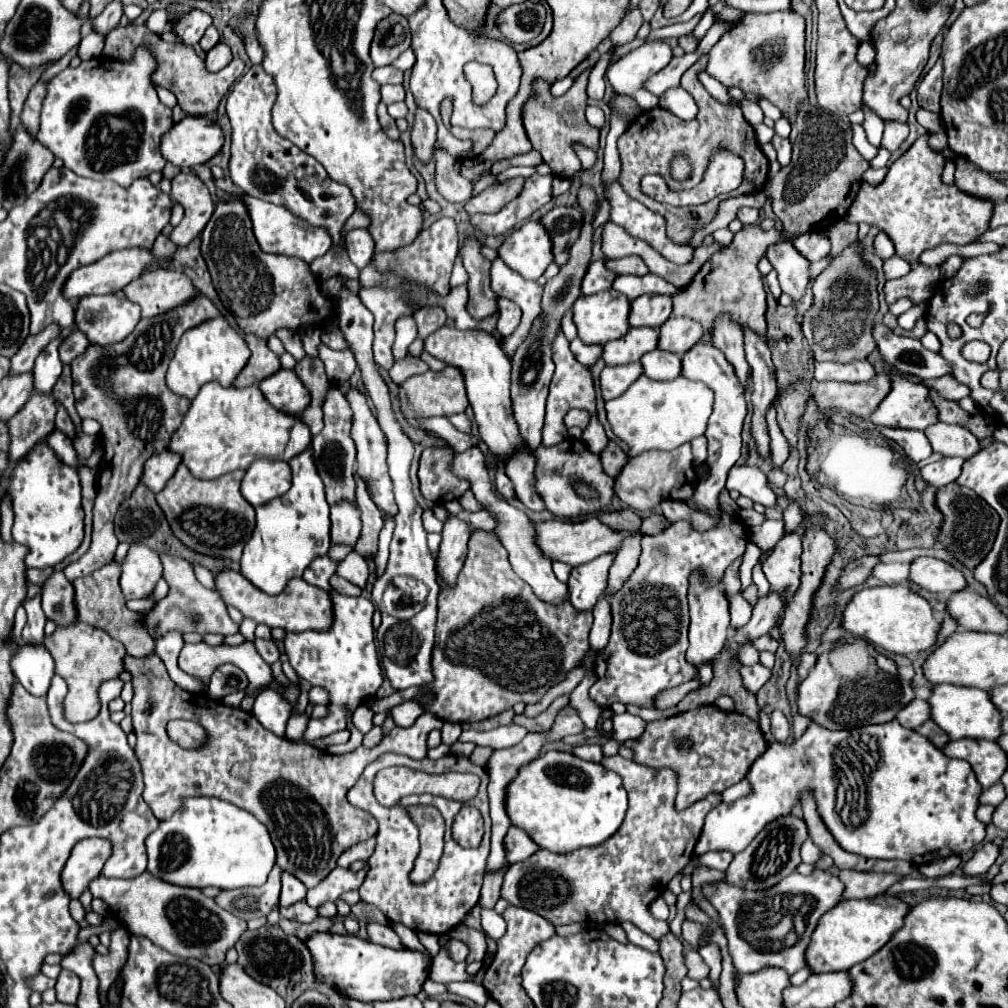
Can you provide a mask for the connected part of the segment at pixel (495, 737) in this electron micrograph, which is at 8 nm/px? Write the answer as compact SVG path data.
M505 725L505 727L497 727L497 729L491 729L491 731L485 731L485 733L479 733L479 731L473 731L473 729L463 731L459 741L461 743L471 741L475 745L487 745L487 747L493 747L493 749L503 749L503 747L517 745L525 735L527 735L525 727Z

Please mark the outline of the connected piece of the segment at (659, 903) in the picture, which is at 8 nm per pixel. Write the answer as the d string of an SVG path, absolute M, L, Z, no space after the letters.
M659 897L659 899L655 899L655 901L651 903L651 913L655 915L655 919L667 921L667 917L669 917L669 909L667 909L667 903L663 901L663 897Z

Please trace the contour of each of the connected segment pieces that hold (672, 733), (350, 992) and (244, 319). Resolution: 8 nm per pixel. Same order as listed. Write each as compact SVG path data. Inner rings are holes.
M715 705L697 707L669 719L647 725L639 741L625 741L635 751L635 761L647 767L673 767L679 773L677 809L693 805L709 793L721 793L741 781L751 763L767 749L767 741L755 721L739 713L719 711Z
M315 933L307 941L307 947L315 961L315 973L321 981L331 983L341 995L359 1001L389 1001L405 995L417 995L423 991L423 983L429 977L431 957L415 949L391 949L375 945L355 935Z
M239 199L217 205L203 229L201 253L221 303L235 315L237 325L245 333L267 339L279 327L299 329L301 325L319 325L333 315L333 301L321 295L319 281L307 263L297 257L273 255L259 249L247 209Z

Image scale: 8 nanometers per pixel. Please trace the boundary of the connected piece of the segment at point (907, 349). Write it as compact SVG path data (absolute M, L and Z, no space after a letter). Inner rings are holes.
M881 323L875 325L873 335L883 361L891 369L901 371L903 375L919 377L921 381L951 375L951 363L939 353L925 349L919 339L897 337L889 327Z

